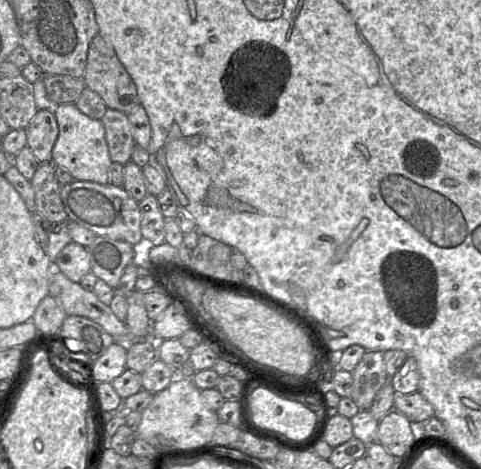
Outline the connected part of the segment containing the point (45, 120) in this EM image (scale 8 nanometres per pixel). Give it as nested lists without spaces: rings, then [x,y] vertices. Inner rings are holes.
[[[52,109],[38,110],[26,128],[27,143],[40,163],[52,162],[52,150],[58,137],[58,124]]]

